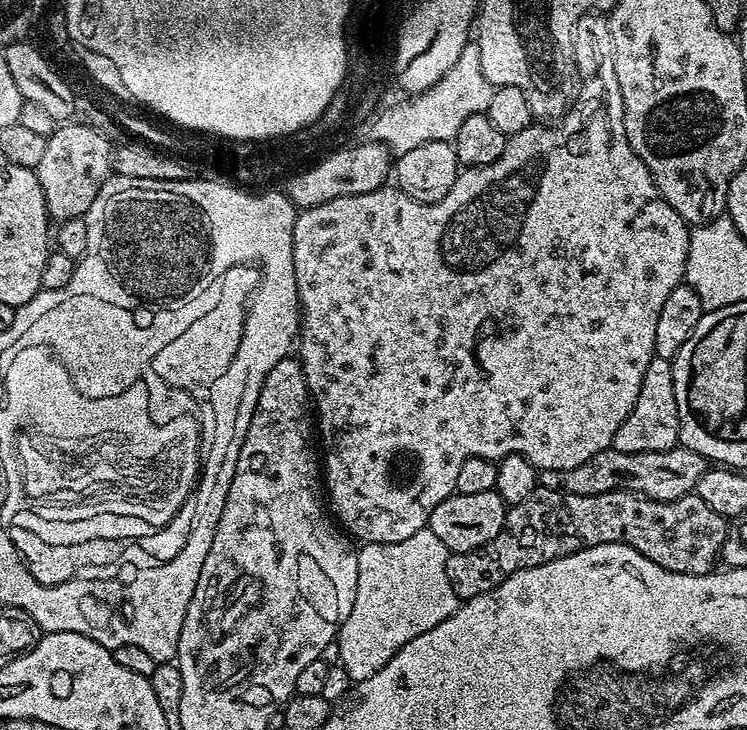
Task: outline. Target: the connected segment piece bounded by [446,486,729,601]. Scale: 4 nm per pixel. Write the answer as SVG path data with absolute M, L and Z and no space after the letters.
M540 486L534 494L530 494L530 498L526 498L526 502L513 504L505 511L504 525L498 538L469 552L451 553L446 562L446 574L450 578L450 586L454 586L456 595L461 601L466 601L498 587L503 580L510 578L510 574L518 570L542 566L546 562L554 562L558 558L569 556L590 546L625 544L666 570L678 574L705 576L707 572L717 567L720 551L726 542L728 526L729 521L725 516L714 514L714 510L710 510L710 506L706 506L706 502L702 502L702 498L694 494L662 502L648 500L645 496L623 490L583 496L562 492L559 488Z

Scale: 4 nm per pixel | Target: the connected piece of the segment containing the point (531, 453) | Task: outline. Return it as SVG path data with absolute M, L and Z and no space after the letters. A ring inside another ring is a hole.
M589 14L578 22L574 34L574 50L576 51L576 66L581 77L584 76L590 83L582 88L582 95L573 103L572 107L564 113L559 122L549 126L544 122L534 122L526 130L507 137L507 144L502 154L496 161L476 167L465 167L456 176L454 186L450 186L450 194L433 204L419 204L414 198L410 198L395 186L383 186L372 193L358 194L357 196L342 196L333 201L323 202L313 208L305 208L297 215L294 222L294 238L292 249L294 250L294 274L298 286L298 298L300 299L300 331L298 333L298 345L300 353L298 359L304 368L304 377L308 383L308 395L314 405L314 416L318 421L318 436L324 439L324 448L328 453L322 456L322 480L326 485L326 500L330 505L330 512L338 521L339 527L349 537L357 536L364 544L389 544L390 542L406 542L418 530L428 526L430 514L434 514L434 506L442 502L447 496L456 492L458 482L458 470L466 458L486 458L487 460L500 461L510 454L518 454L526 458L537 470L545 472L562 473L574 466L582 466L586 458L594 458L602 450L612 446L614 434L618 434L618 426L626 422L630 410L634 410L634 402L638 402L638 390L642 386L642 377L646 375L646 366L650 366L652 357L655 356L654 334L658 327L658 314L662 314L662 302L674 286L678 286L684 280L686 270L686 258L688 257L688 234L690 225L686 223L662 198L650 170L638 158L636 151L630 146L624 129L624 103L618 86L618 78L614 74L614 66L606 62L606 52L596 48L596 36L602 38L608 36L608 22L603 15Z

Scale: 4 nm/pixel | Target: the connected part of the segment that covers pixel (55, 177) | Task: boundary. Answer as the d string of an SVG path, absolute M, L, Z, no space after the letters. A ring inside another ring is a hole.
M64 122L52 131L42 162L38 162L34 171L46 198L46 210L53 221L87 214L90 202L98 198L98 190L102 190L112 172L112 150L110 141L88 126Z

